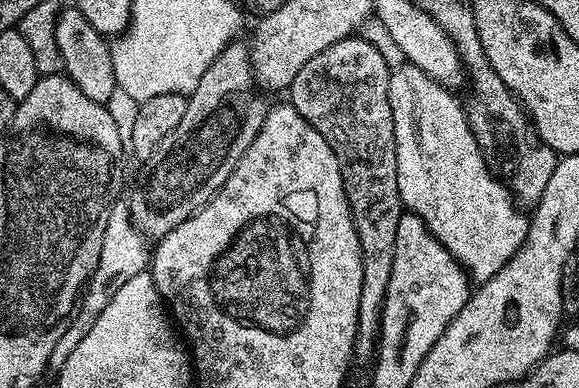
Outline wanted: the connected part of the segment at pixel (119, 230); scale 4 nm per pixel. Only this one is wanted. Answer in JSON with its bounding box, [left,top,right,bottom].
[49,202,152,369]

